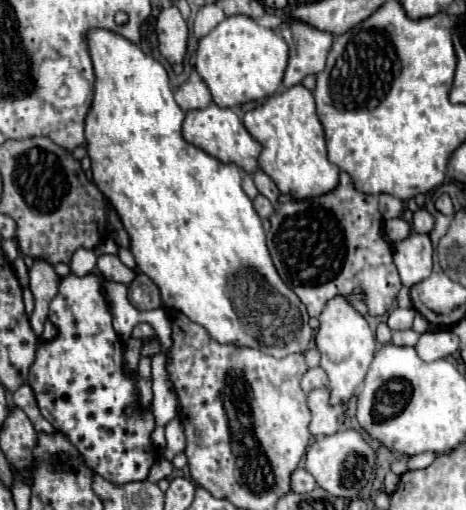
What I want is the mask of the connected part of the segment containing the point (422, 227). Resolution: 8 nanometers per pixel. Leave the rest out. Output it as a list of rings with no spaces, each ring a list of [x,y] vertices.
[[[418,210],[414,212],[414,220],[412,220],[412,230],[418,232],[418,234],[428,234],[434,226],[434,218],[426,212],[426,210]]]

